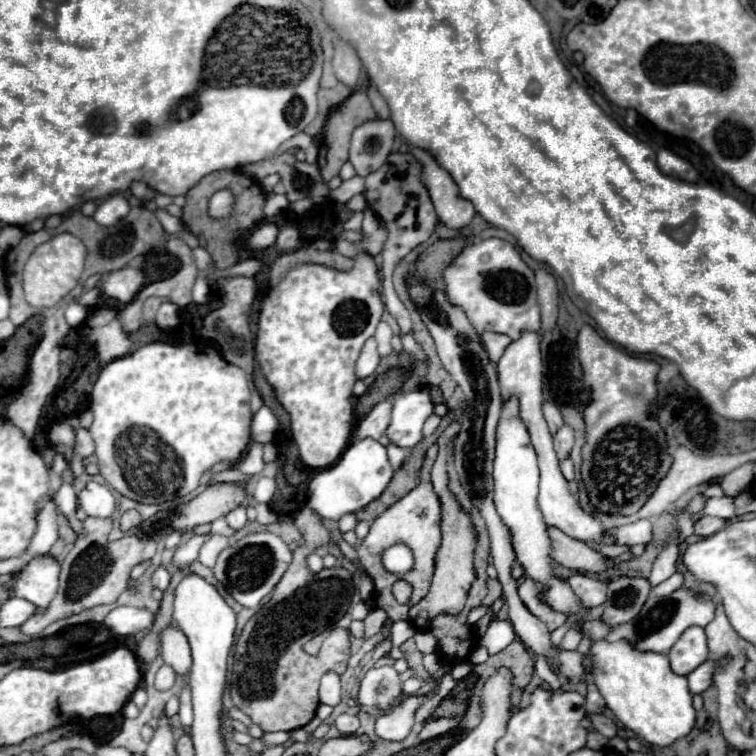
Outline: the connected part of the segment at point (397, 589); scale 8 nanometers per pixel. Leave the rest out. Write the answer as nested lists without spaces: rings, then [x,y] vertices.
[[[397,580],[393,584],[393,594],[395,594],[395,598],[399,602],[409,602],[409,598],[411,598],[411,586],[407,582],[403,582],[403,580]]]

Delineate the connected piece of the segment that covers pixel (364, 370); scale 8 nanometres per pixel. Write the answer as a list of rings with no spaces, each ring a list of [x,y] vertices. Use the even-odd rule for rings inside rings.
[[[369,338],[367,342],[365,342],[365,346],[363,346],[363,350],[361,350],[361,356],[359,356],[359,360],[357,360],[357,376],[363,380],[365,376],[371,376],[375,370],[377,370],[377,366],[379,366],[379,362],[381,362],[381,356],[379,356],[379,352],[377,352],[377,340],[375,338]]]

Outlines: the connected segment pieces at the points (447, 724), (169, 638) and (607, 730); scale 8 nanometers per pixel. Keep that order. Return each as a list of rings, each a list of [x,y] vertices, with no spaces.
[[[431,718],[431,720],[427,720],[427,724],[421,730],[421,740],[431,740],[431,738],[441,736],[457,726],[459,726],[457,718]]]
[[[167,626],[159,632],[159,652],[163,662],[175,670],[177,676],[187,676],[191,670],[191,650],[185,634],[175,628]]]
[[[595,714],[595,716],[591,716],[591,722],[593,722],[595,730],[599,734],[603,734],[605,738],[615,738],[617,736],[617,726],[615,726],[615,722],[611,718],[607,718],[603,714]]]

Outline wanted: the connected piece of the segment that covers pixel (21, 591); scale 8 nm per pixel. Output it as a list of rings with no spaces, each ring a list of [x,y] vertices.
[[[35,556],[21,570],[13,572],[11,578],[3,584],[3,588],[15,592],[13,596],[33,602],[39,608],[47,608],[57,594],[59,572],[61,564],[55,556]]]

